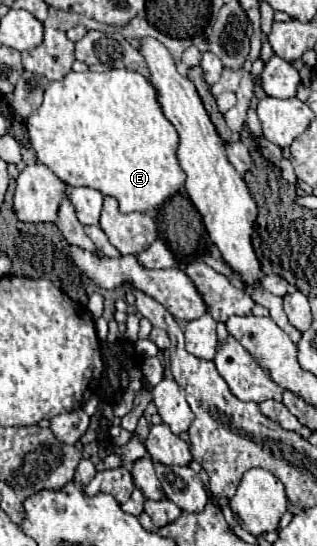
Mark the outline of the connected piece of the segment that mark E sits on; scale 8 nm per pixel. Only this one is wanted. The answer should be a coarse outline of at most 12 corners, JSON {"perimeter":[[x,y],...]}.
{"perimeter":[[137,71],[67,73],[27,119],[71,187],[157,209],[185,183]]}

